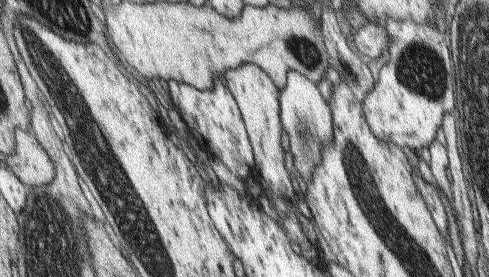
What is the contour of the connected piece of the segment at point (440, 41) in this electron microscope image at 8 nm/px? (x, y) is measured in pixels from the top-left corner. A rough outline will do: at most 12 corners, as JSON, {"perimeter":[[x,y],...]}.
{"perimeter":[[384,25],[389,60],[362,102],[383,142],[421,150],[457,108],[436,26]]}

